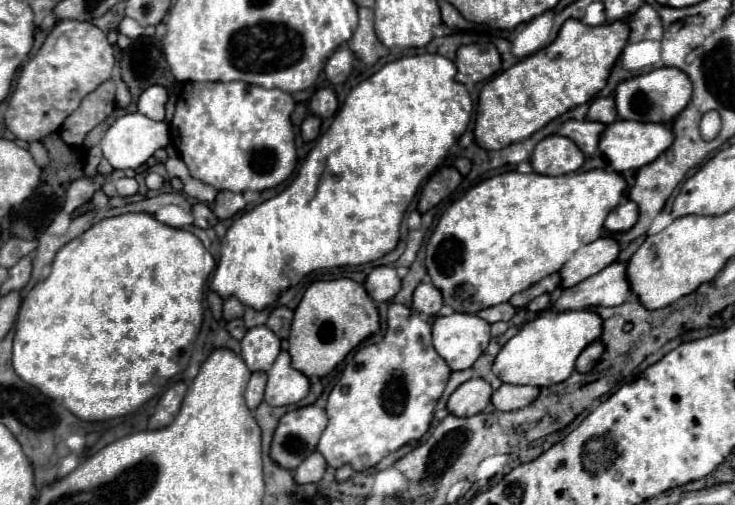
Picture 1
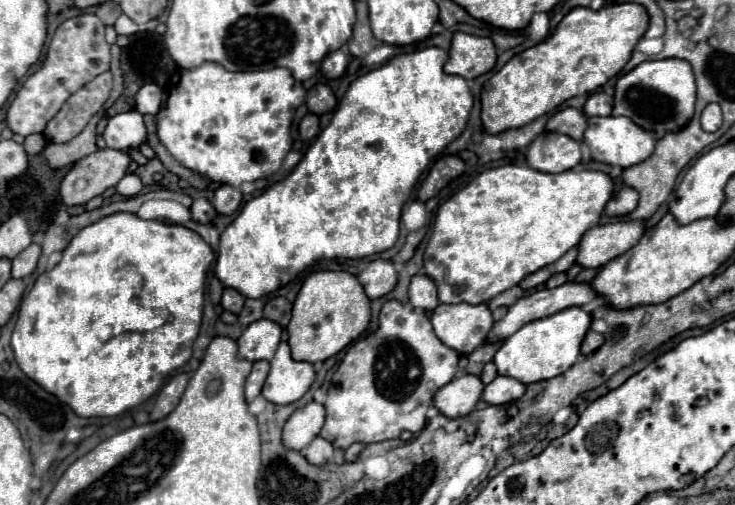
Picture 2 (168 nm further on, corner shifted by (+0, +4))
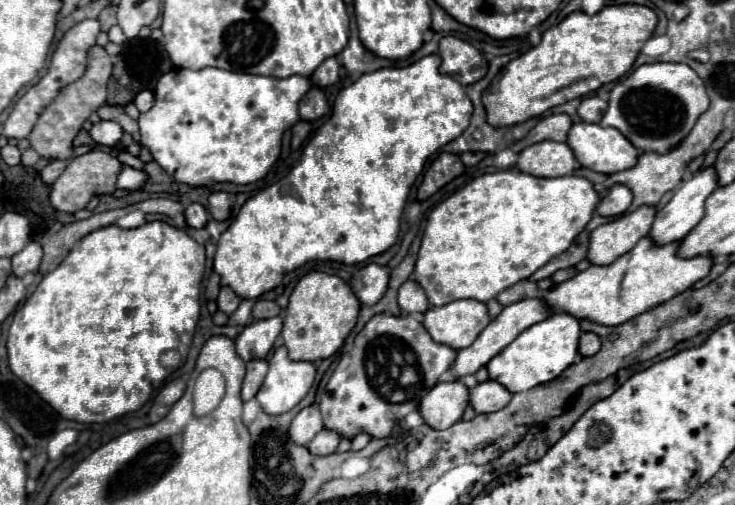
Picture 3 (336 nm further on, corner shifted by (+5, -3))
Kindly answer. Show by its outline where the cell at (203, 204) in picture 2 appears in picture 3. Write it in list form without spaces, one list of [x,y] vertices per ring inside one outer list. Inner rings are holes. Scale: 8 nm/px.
[[[190,204],[184,214],[186,214],[186,224],[192,228],[204,228],[204,224],[208,222],[208,212],[202,204]]]

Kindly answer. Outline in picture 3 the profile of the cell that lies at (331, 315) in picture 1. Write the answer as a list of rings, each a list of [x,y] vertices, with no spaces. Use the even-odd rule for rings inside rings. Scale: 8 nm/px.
[[[308,272],[296,284],[284,316],[282,338],[284,346],[288,348],[288,356],[292,360],[304,360],[304,362],[330,358],[342,348],[344,340],[356,326],[358,312],[360,302],[352,294],[352,288],[342,278],[324,272]]]

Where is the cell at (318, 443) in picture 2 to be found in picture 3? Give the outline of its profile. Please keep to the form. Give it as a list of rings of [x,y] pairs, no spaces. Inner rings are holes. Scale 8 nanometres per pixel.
[[[322,430],[308,444],[308,450],[310,450],[310,454],[316,454],[316,456],[328,456],[328,454],[336,452],[336,446],[338,446],[338,436],[332,434],[330,430]]]

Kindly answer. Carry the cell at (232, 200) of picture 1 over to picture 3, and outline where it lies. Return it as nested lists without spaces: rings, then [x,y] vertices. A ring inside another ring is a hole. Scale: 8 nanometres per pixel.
[[[212,192],[208,198],[208,212],[214,220],[228,220],[234,200],[226,192]]]

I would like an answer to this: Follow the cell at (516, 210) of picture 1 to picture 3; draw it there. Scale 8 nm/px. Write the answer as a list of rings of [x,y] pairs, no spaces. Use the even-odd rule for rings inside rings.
[[[516,168],[478,176],[430,212],[414,276],[426,290],[432,306],[444,306],[448,302],[466,298],[488,302],[502,290],[514,286],[520,280],[526,280],[538,268],[568,250],[574,238],[590,222],[598,200],[600,196],[592,182],[580,176],[536,178]]]

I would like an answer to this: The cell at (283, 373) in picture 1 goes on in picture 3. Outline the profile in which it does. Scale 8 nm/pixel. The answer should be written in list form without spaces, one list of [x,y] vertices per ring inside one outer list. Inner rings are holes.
[[[284,346],[274,350],[268,364],[270,368],[256,400],[266,414],[284,414],[308,394],[314,384],[316,368],[312,362],[290,360]]]

